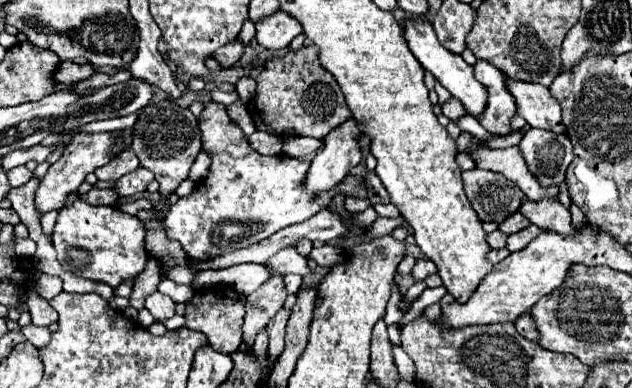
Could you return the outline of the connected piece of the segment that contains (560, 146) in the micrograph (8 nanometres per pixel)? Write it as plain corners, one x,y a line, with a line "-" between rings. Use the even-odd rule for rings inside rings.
529,129
521,143
521,153
529,165
529,171
541,179
541,185
557,185
565,181
565,171
573,161
573,147
567,135
557,135
553,131

